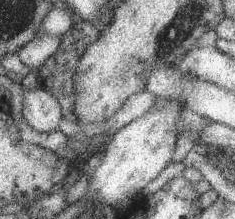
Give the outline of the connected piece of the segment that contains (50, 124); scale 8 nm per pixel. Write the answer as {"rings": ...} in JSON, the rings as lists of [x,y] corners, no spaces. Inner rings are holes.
{"rings":[[[41,83],[33,89],[22,89],[24,120],[37,131],[53,132],[58,129],[64,116],[56,96],[41,87]]]}

